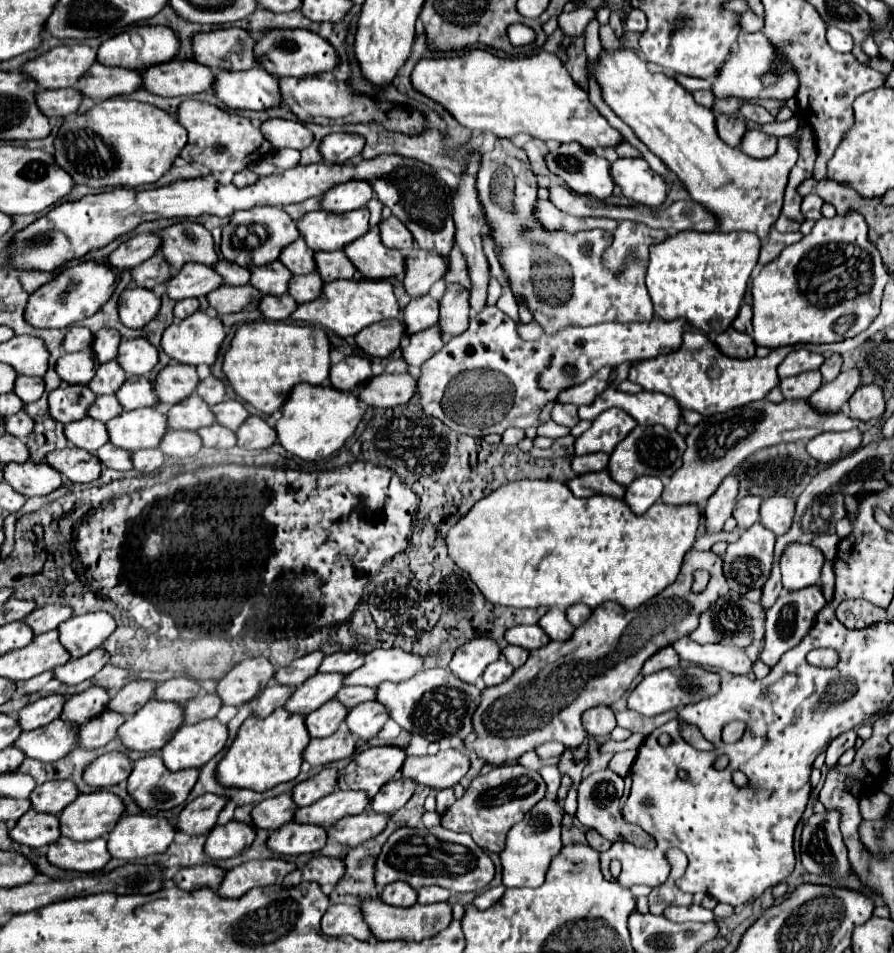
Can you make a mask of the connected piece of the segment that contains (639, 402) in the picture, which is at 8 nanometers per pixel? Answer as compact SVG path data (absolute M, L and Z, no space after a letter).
M607 387L601 395L595 397L591 405L579 407L579 419L593 421L599 413L611 407L623 409L639 425L663 425L669 431L675 431L681 421L681 407L675 403L675 399L651 391L641 391L631 395L615 387Z

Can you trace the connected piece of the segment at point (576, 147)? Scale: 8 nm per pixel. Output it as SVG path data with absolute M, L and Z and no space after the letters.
M563 143L547 155L547 167L559 175L569 189L595 199L607 199L615 191L611 179L611 163L579 143Z

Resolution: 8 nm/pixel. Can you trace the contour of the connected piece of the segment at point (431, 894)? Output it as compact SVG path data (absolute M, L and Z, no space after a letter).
M421 887L419 889L419 903L427 905L427 903L441 903L441 901L449 901L451 891L443 889L443 887Z

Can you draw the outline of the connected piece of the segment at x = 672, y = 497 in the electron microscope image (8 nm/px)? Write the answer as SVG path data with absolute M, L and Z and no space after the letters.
M767 399L747 403L743 407L717 413L711 417L705 417L699 425L691 427L685 443L685 455L683 455L683 465L671 475L671 481L665 485L663 491L663 503L665 505L697 505L699 511L703 513L703 507L707 499L715 493L719 483L751 453L787 443L787 441L799 441L799 439L813 439L815 435L823 431L849 431L859 425L857 419L851 419L845 413L837 415L821 415L815 413L807 401L797 399L797 401L781 401L781 403L771 403Z

